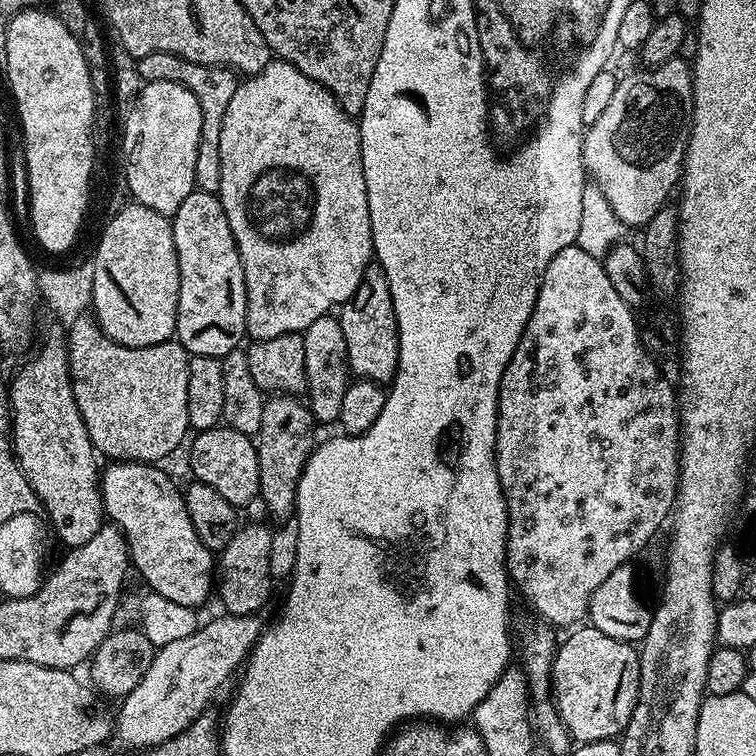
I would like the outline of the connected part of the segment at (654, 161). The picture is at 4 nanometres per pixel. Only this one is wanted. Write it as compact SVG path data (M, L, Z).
M675 56L665 64L649 67L648 72L617 79L616 89L606 105L606 110L582 133L584 145L584 170L591 183L597 184L610 202L610 210L629 229L643 229L644 225L669 203L668 195L679 185L682 175L684 147L688 145L688 129L692 111L692 70L687 59Z

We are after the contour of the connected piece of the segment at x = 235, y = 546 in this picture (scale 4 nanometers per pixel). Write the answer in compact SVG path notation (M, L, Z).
M248 524L236 529L234 538L218 556L218 592L224 603L223 611L234 615L259 613L268 600L272 584L268 581L268 567L272 560L272 532L264 524Z

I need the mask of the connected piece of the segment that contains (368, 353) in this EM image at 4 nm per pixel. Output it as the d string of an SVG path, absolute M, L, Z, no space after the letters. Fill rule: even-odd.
M370 262L364 267L358 290L339 309L338 319L346 338L349 373L362 380L391 381L398 362L398 334L390 286L379 264Z

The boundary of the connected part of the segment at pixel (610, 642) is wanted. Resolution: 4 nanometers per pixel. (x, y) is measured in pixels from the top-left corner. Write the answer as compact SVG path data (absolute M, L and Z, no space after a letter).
M580 626L569 632L572 633L565 640L563 637L559 641L552 660L551 699L573 741L589 744L599 740L616 740L630 722L630 714L634 714L634 706L638 702L642 679L639 651L629 641L610 638L610 634L602 634L602 630L591 626Z

